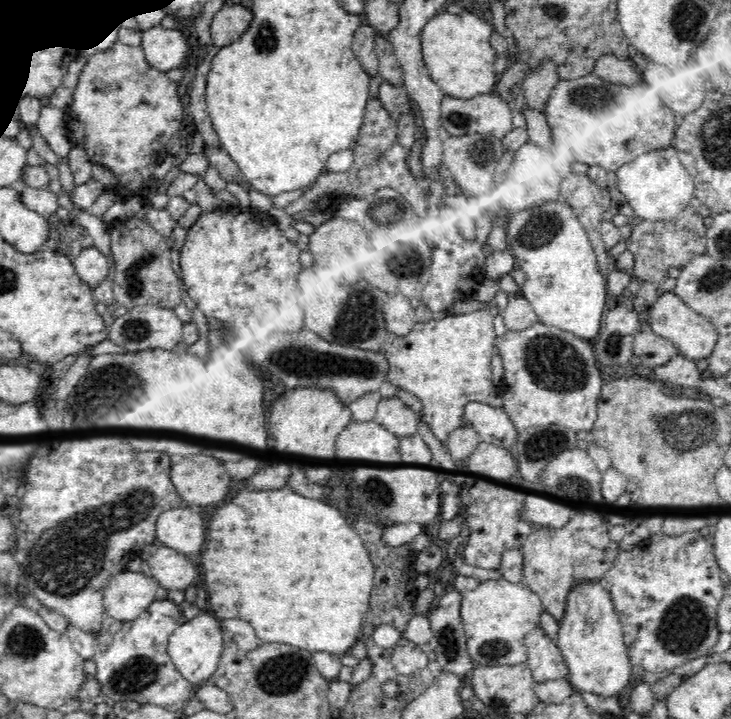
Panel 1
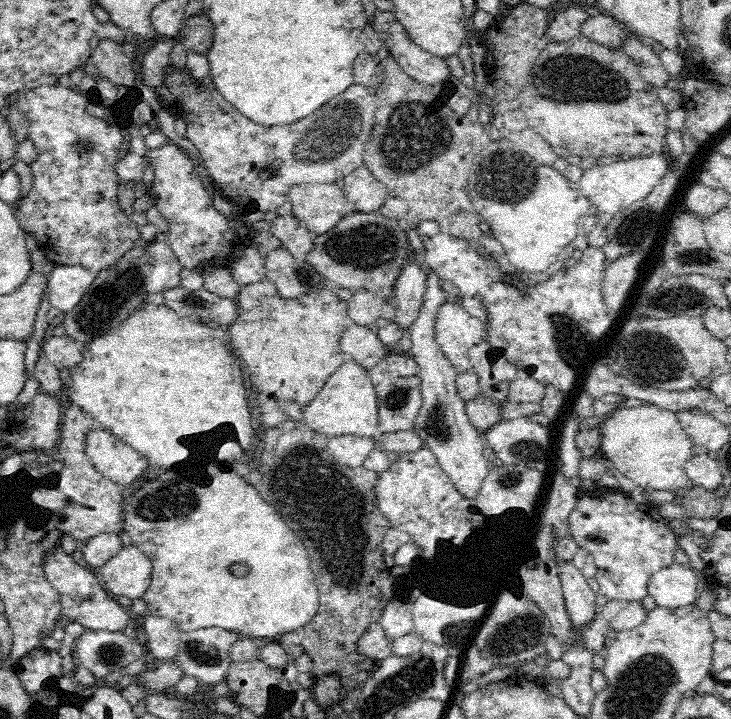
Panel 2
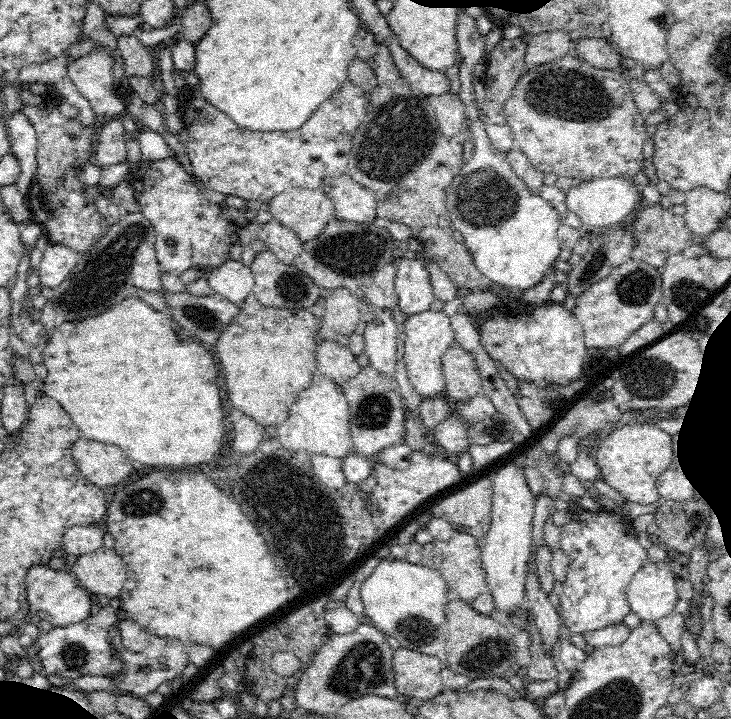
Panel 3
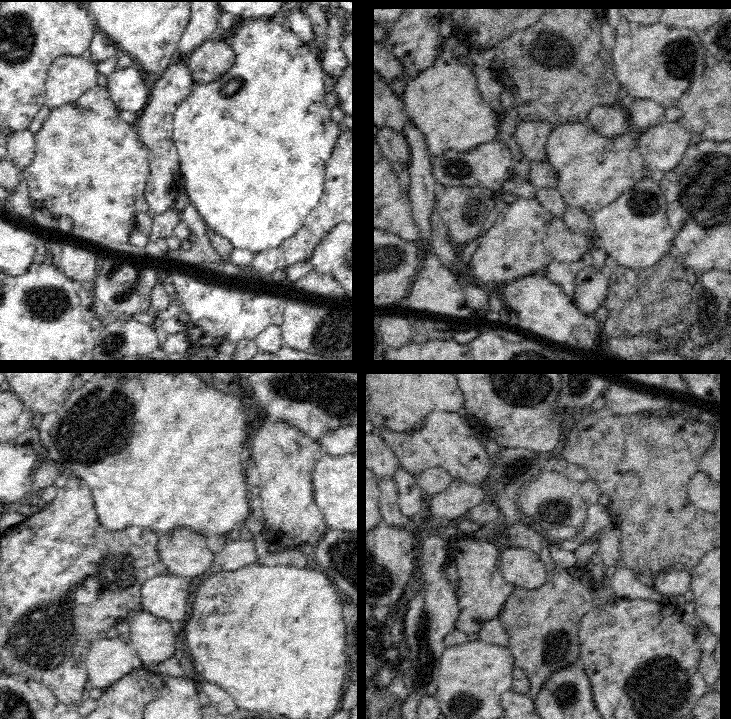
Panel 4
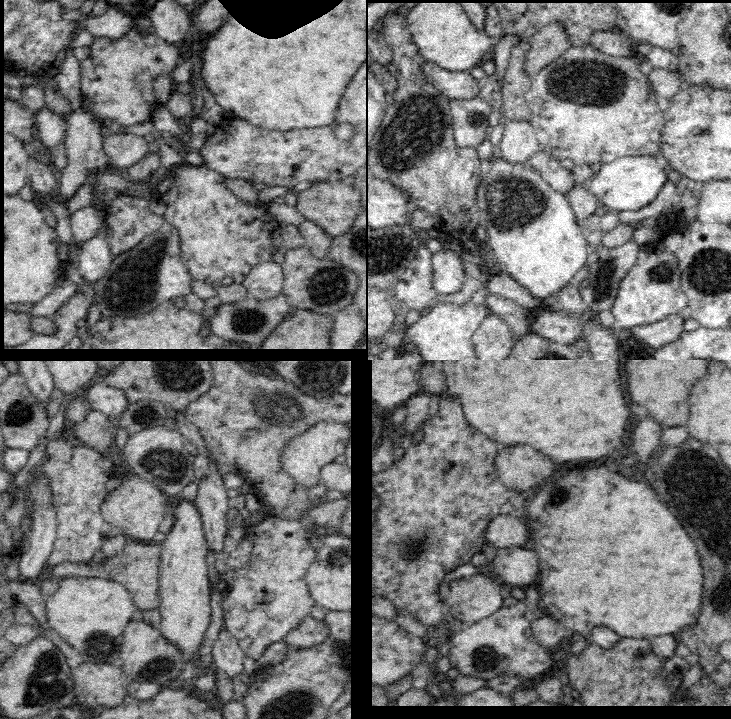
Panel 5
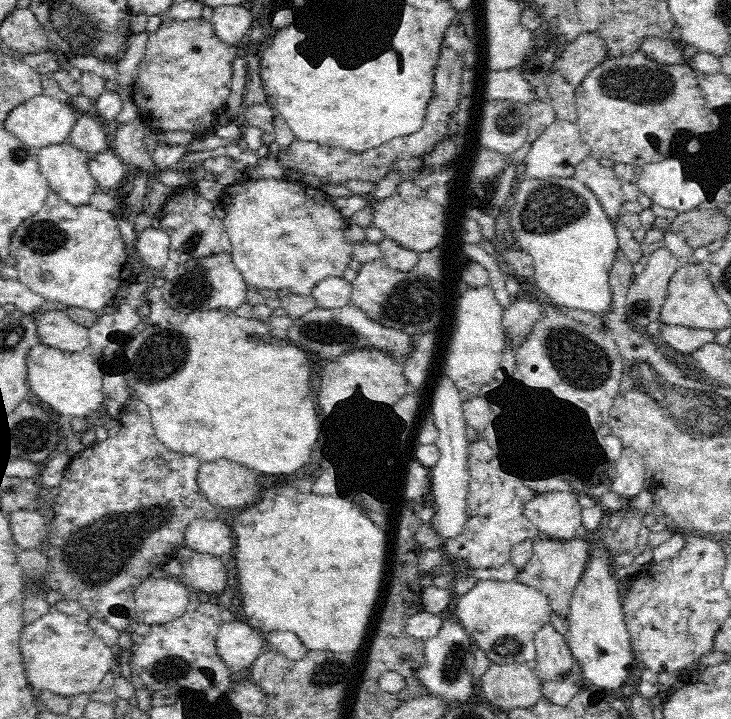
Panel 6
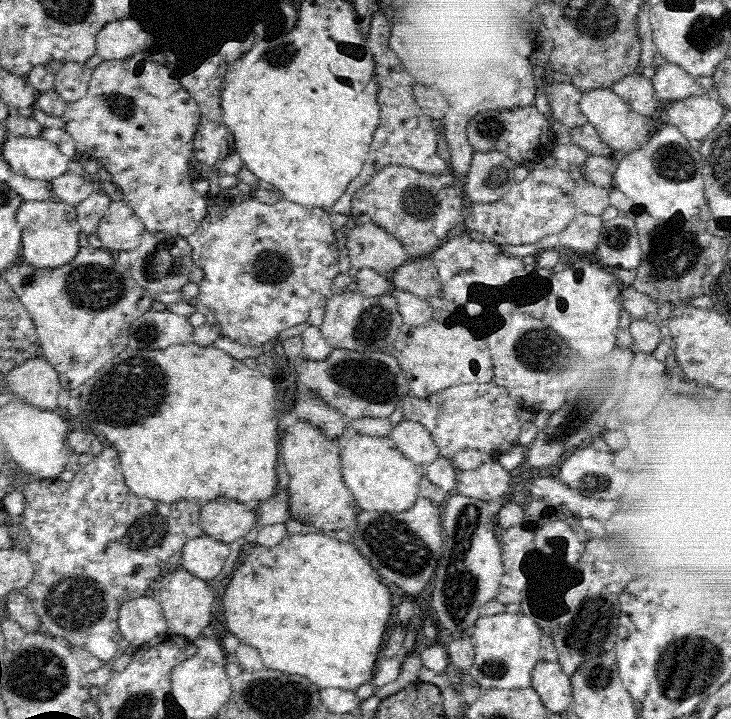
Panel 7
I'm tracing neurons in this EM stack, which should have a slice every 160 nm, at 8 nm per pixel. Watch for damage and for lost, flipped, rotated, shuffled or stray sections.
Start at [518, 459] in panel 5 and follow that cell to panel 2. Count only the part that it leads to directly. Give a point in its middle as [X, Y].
[114, 459]

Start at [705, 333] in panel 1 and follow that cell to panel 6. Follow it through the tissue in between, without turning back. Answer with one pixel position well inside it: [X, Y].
[691, 301]

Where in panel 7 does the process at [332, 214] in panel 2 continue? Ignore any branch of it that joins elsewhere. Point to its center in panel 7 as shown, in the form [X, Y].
[368, 246]

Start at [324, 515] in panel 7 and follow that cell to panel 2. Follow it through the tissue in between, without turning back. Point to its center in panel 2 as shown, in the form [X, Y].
[289, 345]

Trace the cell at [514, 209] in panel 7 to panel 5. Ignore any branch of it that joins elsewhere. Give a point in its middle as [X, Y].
[520, 141]

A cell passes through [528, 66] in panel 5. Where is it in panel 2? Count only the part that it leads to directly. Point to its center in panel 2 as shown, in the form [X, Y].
[566, 23]

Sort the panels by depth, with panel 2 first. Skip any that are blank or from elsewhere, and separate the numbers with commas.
2, 3, 5, 6, 1, 4, 7

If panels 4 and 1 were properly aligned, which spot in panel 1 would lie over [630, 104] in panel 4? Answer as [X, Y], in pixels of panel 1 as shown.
[645, 72]

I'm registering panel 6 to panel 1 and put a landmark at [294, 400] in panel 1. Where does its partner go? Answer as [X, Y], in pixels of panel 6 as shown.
[350, 382]

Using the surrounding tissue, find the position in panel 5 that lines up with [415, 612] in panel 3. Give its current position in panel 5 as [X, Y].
[85, 618]

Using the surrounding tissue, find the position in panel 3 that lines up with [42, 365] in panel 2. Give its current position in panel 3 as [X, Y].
[13, 348]

